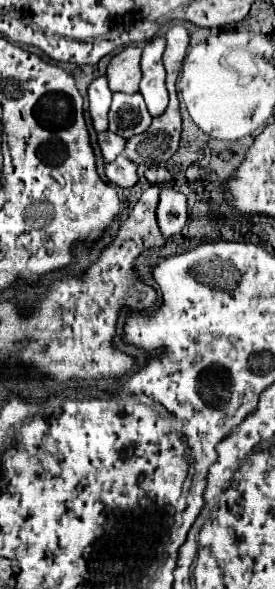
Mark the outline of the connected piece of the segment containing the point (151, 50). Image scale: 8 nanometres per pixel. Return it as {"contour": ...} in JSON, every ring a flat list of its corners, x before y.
{"contour":[[154,37,144,45,144,53,142,53,140,93,144,95,146,107,152,117,162,115,168,105,166,71,164,71,164,63,162,63,164,49,166,49,166,39]]}

